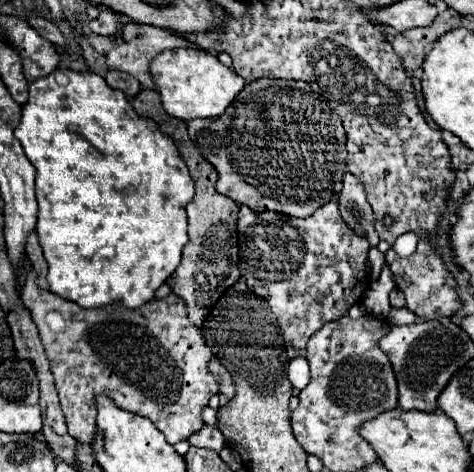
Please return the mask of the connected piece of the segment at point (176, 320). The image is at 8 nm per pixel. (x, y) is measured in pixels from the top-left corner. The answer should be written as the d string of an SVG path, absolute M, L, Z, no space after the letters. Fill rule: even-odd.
M29 266L25 282L21 284L21 300L39 328L39 336L55 376L55 388L59 392L65 422L75 440L93 440L93 432L97 430L97 394L107 394L119 408L149 418L155 428L165 434L169 444L189 440L191 434L203 428L205 422L201 412L209 398L219 394L219 386L207 368L213 352L189 322L187 308L181 304L179 296L169 294L165 300L151 300L135 310L121 304L81 308L73 302L61 300L49 290L41 290L37 286L37 272ZM49 312L59 312L63 316L63 330L53 332L47 326L45 318ZM115 368L129 368L129 374L125 370L125 376L119 376ZM131 370L133 382L129 382ZM151 396L161 396L161 404Z

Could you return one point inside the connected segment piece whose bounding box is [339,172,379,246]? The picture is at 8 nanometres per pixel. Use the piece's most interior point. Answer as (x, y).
(355, 210)

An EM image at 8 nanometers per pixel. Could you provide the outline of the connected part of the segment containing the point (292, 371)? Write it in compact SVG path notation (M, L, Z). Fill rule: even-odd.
M305 358L289 362L289 380L297 390L303 390L309 384L309 364Z

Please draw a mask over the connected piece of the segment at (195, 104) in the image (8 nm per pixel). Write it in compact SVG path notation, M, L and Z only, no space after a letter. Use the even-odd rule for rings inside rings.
M177 48L163 50L149 64L149 74L161 94L161 104L169 116L181 118L183 122L193 118L215 118L225 112L237 92L245 86L235 70L223 66L215 54L199 48Z

